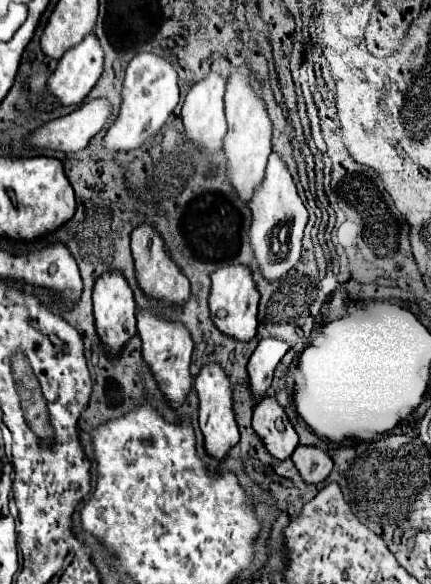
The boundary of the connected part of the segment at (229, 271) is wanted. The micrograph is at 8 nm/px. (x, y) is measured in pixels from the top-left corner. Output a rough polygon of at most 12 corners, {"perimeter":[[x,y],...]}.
{"perimeter":[[251,269],[211,275],[209,309],[221,333],[257,333],[259,291]]}

